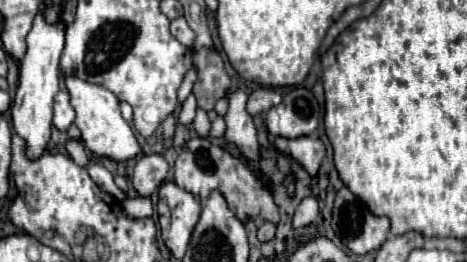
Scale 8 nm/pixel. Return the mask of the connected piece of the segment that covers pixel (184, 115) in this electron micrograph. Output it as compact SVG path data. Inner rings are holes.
M191 93L182 105L179 114L179 122L187 125L193 122L197 109L197 101L193 93Z

